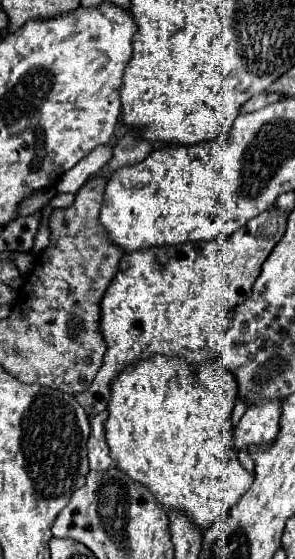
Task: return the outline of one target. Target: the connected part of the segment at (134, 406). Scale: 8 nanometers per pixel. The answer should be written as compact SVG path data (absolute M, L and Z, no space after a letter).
M160 354L138 360L110 382L110 392L106 440L116 468L126 472L132 480L150 486L166 510L188 514L200 528L208 528L214 520L226 518L228 510L238 504L254 480L254 476L240 466L236 456L232 408L220 406L220 398L196 380L196 370L182 356Z

